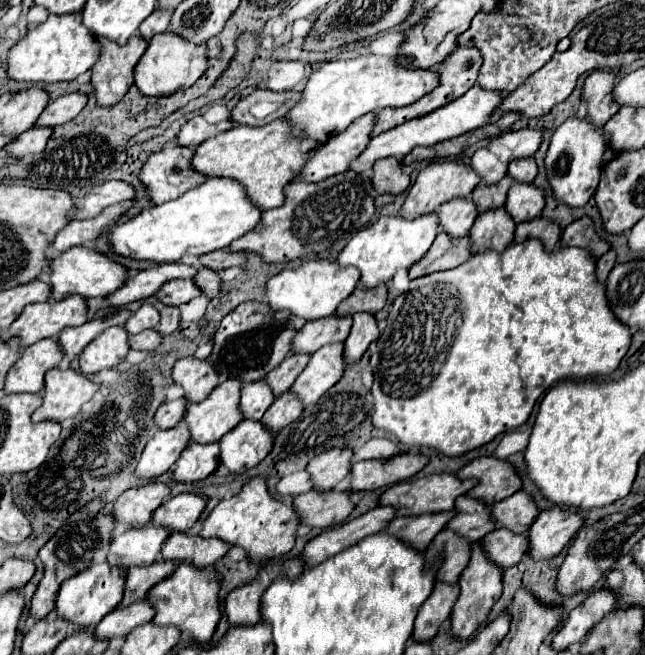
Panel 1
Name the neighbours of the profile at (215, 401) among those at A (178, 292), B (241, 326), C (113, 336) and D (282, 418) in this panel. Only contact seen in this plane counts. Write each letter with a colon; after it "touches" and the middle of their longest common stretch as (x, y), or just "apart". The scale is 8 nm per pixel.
A: apart
B: touches (232, 378)
C: apart
D: apart

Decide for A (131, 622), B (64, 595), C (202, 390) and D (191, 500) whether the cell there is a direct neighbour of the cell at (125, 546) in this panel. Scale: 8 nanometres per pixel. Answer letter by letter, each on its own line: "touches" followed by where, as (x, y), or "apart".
A: apart
B: touches (115, 567)
C: apart
D: touches (160, 526)

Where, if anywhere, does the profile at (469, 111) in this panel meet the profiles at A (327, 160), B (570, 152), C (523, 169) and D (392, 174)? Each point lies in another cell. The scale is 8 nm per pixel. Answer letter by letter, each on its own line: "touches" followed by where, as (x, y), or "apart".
A: touches (361, 153)
B: apart
C: apart
D: touches (384, 158)

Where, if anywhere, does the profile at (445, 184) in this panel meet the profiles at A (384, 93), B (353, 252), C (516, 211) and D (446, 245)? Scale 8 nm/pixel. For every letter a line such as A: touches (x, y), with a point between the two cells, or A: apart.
A: apart
B: touches (416, 217)
C: apart
D: apart

